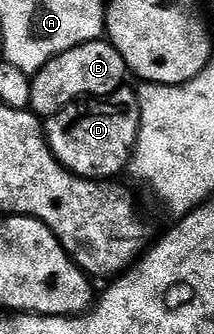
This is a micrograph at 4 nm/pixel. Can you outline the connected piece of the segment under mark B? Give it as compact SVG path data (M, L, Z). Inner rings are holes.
M105 38L89 41L51 58L31 76L29 108L38 117L48 118L68 104L118 92L126 83L125 76L127 77L125 59L114 44Z

